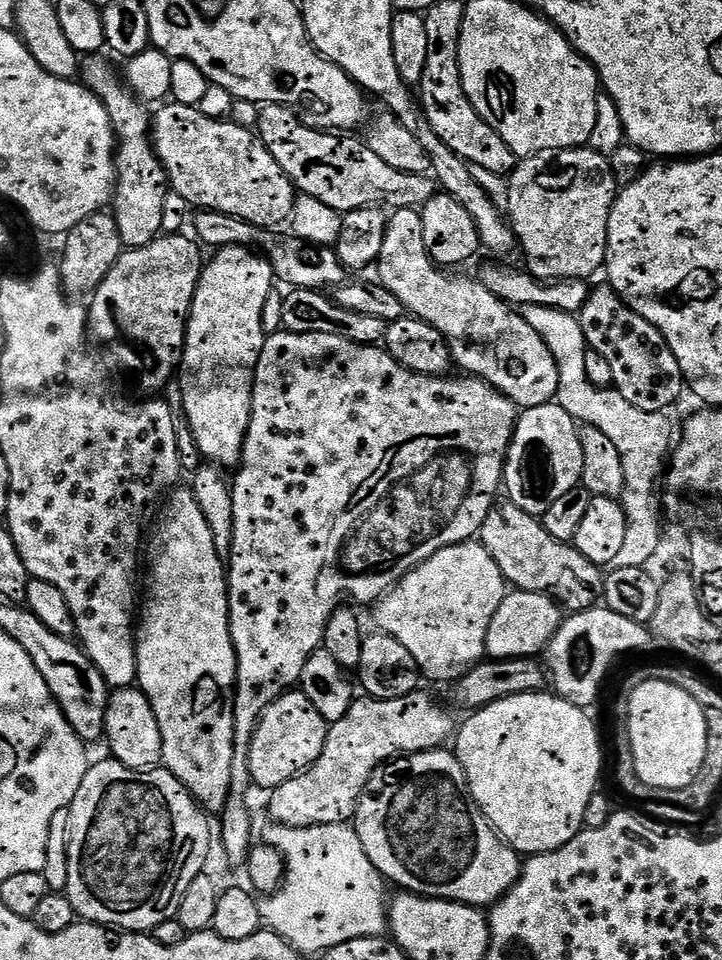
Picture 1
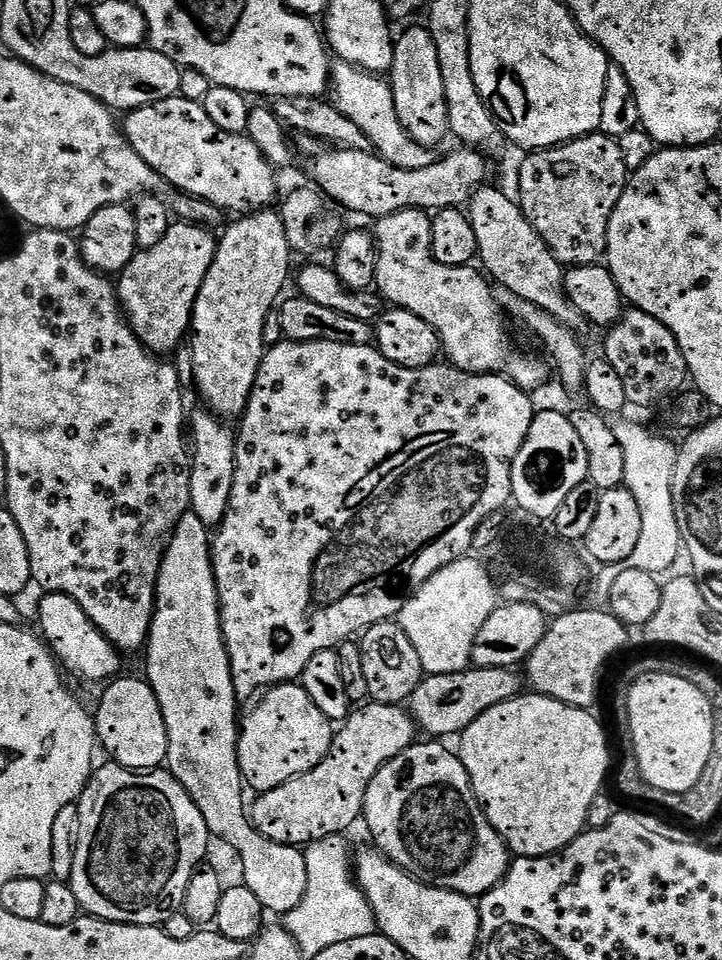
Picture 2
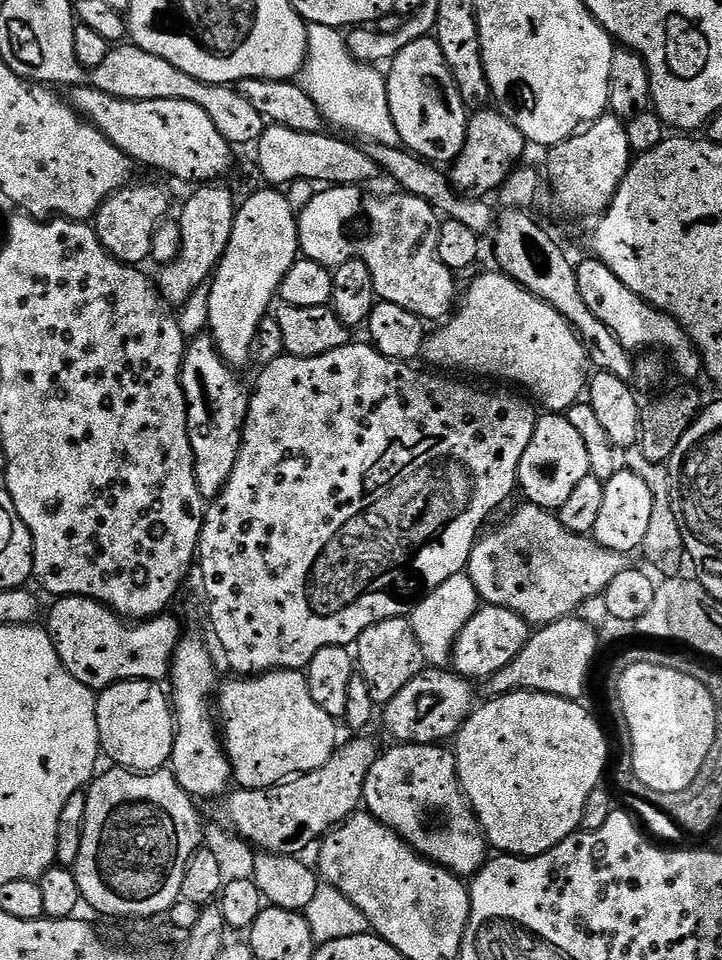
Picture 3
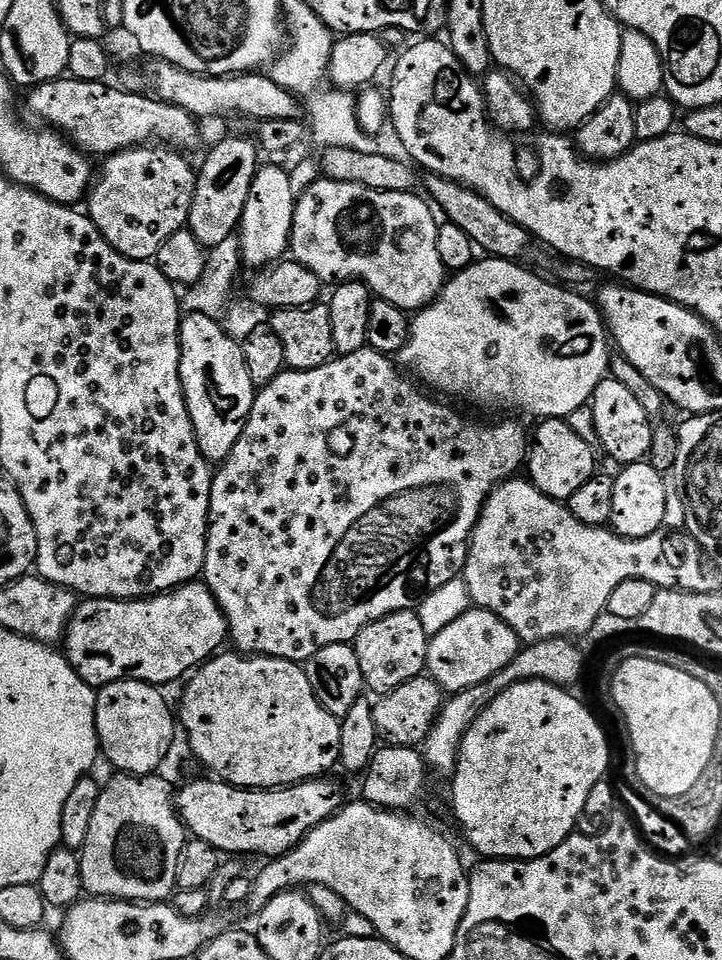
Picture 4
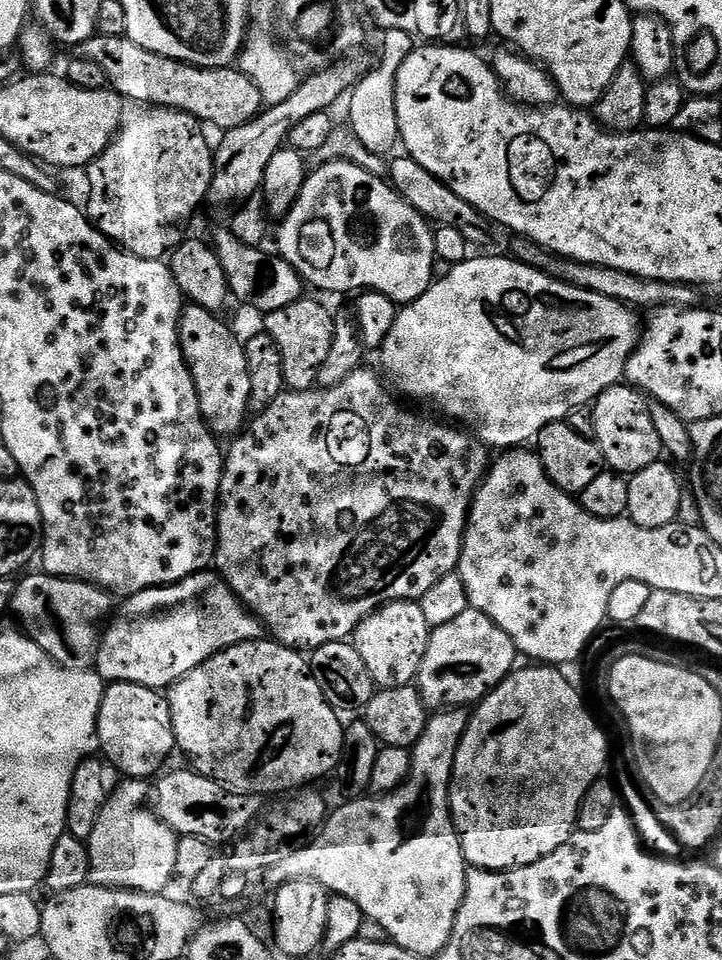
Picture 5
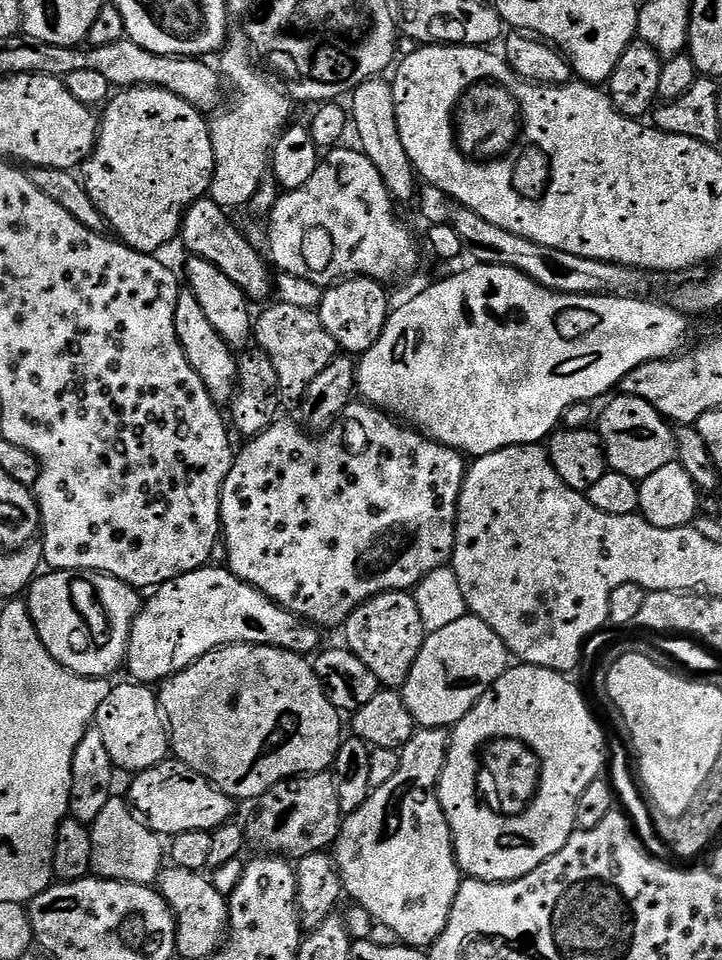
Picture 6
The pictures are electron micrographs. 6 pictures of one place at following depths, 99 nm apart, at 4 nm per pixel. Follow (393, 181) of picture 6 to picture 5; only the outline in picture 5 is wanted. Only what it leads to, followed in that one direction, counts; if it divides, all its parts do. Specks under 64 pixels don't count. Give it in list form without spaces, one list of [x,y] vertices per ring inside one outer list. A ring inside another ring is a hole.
[[[386,28],[383,29],[382,36],[384,36],[384,45],[380,48],[380,61],[377,62],[376,69],[373,72],[365,71],[359,77],[358,86],[353,87],[346,96],[348,124],[352,127],[351,135],[376,158],[382,158],[392,147],[397,147],[400,138],[396,109],[396,75],[402,62],[406,62],[410,51],[408,33]]]

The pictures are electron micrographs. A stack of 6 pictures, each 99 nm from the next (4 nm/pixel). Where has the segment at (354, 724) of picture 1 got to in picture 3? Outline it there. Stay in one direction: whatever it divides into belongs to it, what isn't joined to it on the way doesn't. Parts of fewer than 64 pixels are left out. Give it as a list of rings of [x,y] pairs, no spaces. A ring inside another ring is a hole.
[[[352,740],[349,744],[341,743],[330,762],[318,770],[294,776],[269,788],[237,787],[229,791],[223,801],[227,827],[261,853],[296,856],[303,848],[312,843],[313,847],[323,840],[337,824],[344,823],[361,807],[364,783],[377,755],[374,741]]]

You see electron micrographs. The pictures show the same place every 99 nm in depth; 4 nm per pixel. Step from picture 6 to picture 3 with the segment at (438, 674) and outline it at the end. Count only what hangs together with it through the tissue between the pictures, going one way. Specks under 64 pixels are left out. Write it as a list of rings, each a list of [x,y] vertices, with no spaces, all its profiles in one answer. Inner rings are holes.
[[[481,606],[458,634],[452,648],[451,667],[465,678],[490,677],[502,670],[502,666],[509,664],[527,646],[529,635],[529,624],[518,614],[505,608]]]

